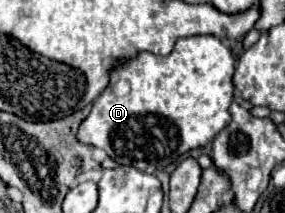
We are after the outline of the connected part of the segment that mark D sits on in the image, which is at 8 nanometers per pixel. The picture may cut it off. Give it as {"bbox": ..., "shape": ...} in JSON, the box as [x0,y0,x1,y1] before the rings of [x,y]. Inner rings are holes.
{"bbox":[77,35,235,169],"shape":[[[195,35],[195,37],[185,37],[185,39],[179,39],[173,47],[173,51],[169,55],[153,55],[153,53],[147,53],[147,51],[141,51],[137,53],[133,59],[125,59],[125,61],[119,61],[111,73],[109,73],[109,85],[107,89],[93,101],[93,107],[91,107],[91,113],[87,115],[87,119],[79,125],[79,131],[77,131],[77,139],[79,143],[87,143],[87,145],[93,145],[93,147],[99,147],[103,151],[107,151],[107,155],[117,161],[119,165],[137,165],[139,169],[139,163],[153,163],[155,167],[159,169],[165,169],[165,165],[173,163],[177,157],[181,157],[183,153],[191,151],[191,149],[197,149],[197,147],[205,147],[207,143],[211,143],[215,139],[215,135],[229,125],[231,121],[231,115],[229,115],[229,105],[233,101],[233,71],[235,71],[235,59],[231,55],[231,51],[213,35]]]}

